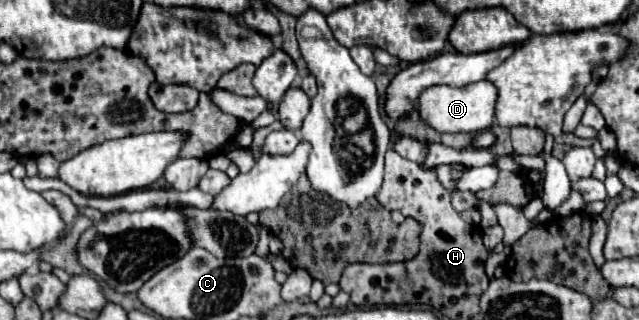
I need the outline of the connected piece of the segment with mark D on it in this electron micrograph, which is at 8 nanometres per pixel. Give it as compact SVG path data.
M476 81L466 87L448 87L448 85L436 85L428 87L420 95L420 117L434 127L436 131L446 131L446 133L478 133L486 131L494 125L496 119L496 99L498 99L498 89L494 87L492 81Z

